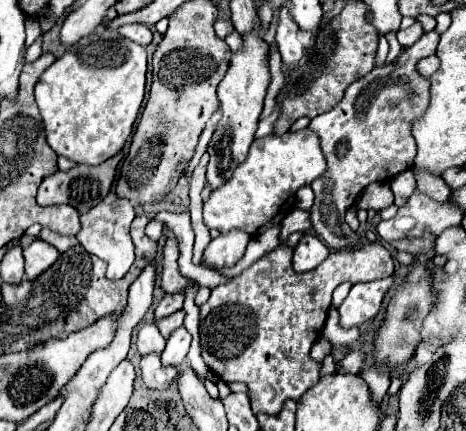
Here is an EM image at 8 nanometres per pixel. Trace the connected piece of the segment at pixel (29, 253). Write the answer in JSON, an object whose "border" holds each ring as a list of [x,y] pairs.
{"border":[[[38,240],[38,242],[32,242],[30,246],[26,246],[24,248],[26,278],[34,280],[34,276],[40,276],[40,272],[46,272],[46,268],[50,268],[50,264],[54,264],[54,260],[58,260],[58,256],[60,256],[58,248],[44,240]]]}

